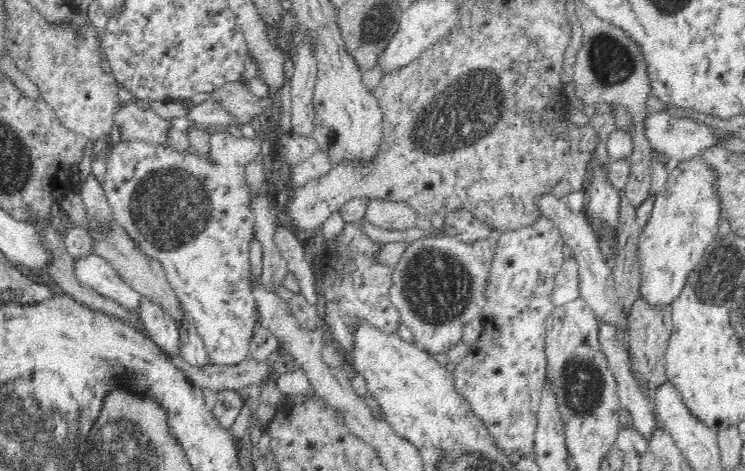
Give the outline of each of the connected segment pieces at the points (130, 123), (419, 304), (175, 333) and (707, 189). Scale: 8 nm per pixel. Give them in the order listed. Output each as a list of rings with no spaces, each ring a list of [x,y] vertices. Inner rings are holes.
[[[134,102],[116,106],[114,124],[121,130],[121,140],[138,139],[166,147],[166,132],[170,121],[160,117],[152,108],[139,108]]]
[[[497,234],[473,241],[462,241],[458,236],[422,237],[406,246],[406,253],[394,267],[390,301],[400,311],[400,319],[414,336],[413,342],[431,356],[447,354],[462,340],[466,324],[480,320],[481,308],[487,303],[486,286],[494,260]]]
[[[146,297],[140,300],[138,310],[139,325],[143,325],[146,335],[168,356],[180,355],[181,334],[172,316]]]
[[[694,157],[687,161],[674,163],[665,182],[665,186],[655,196],[655,203],[651,217],[647,225],[642,227],[638,238],[638,254],[640,260],[641,283],[640,296],[654,306],[670,306],[680,294],[692,270],[699,266],[703,260],[704,251],[708,245],[718,237],[718,225],[720,218],[720,200],[716,187],[716,171],[702,161],[700,157]]]

